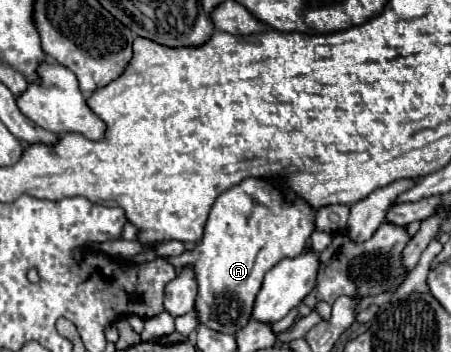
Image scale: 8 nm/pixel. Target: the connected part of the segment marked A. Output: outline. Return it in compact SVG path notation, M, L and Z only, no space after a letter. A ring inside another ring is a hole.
M249 177L247 181L241 181L239 185L231 187L227 193L217 197L205 225L205 235L199 241L199 245L180 256L168 257L167 261L176 270L186 266L195 269L199 293L193 311L197 313L197 321L219 333L235 335L239 333L239 329L243 329L243 325L251 321L255 297L261 289L265 273L283 257L297 257L299 253L303 253L313 229L315 209L311 209L307 201L299 201L299 197L295 197L295 201L289 203L287 197L283 197L283 189L279 189L279 181L255 181L255 177Z

